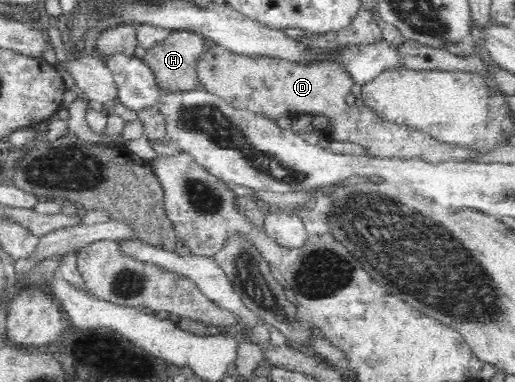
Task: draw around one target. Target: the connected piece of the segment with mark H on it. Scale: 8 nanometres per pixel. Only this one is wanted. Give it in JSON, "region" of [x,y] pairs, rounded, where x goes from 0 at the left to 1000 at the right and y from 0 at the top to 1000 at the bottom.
{"region":[[[332,79],[326,97],[305,113],[291,134],[283,134],[274,157],[291,178],[313,243],[357,243],[396,233],[381,175],[408,118],[410,113],[388,89],[365,79]]]}

